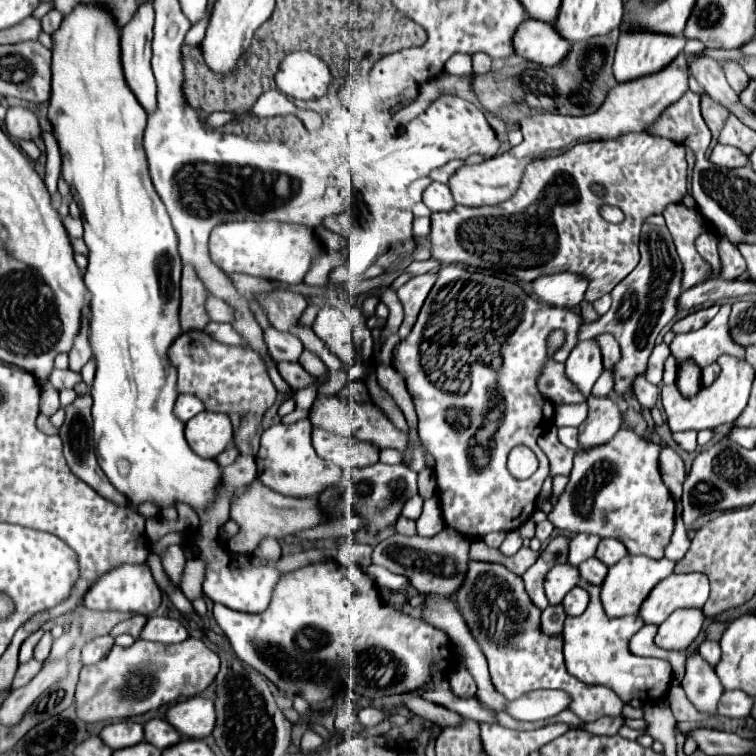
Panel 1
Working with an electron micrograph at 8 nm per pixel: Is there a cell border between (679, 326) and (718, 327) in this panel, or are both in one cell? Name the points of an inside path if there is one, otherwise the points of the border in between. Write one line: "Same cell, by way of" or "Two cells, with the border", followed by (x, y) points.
Two cells, with the border (676, 334), (689, 333), (690, 331), (695, 331), (696, 329), (701, 329), (702, 327), (704, 327), (706, 323), (709, 323), (718, 314), (720, 303)

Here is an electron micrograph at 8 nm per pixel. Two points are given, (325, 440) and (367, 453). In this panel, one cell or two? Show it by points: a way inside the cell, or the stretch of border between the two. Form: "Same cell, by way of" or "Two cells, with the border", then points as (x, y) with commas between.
Same cell, by way of (346, 452)

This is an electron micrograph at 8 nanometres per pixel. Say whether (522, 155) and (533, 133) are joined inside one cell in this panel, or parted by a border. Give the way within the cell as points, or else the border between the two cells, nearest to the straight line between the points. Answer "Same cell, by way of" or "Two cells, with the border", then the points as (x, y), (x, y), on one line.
Same cell, by way of (530, 144)

